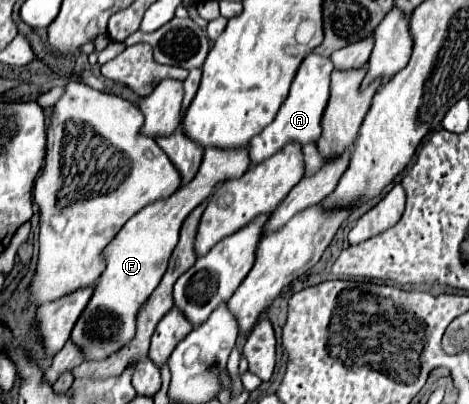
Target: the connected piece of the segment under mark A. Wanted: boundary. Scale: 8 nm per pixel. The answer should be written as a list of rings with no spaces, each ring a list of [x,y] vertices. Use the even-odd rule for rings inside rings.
[[[311,53],[305,57],[303,65],[299,67],[293,83],[291,83],[291,91],[289,97],[285,99],[285,103],[281,105],[277,117],[259,133],[251,139],[251,147],[249,147],[249,155],[253,165],[257,165],[259,161],[271,157],[273,153],[277,153],[283,145],[291,143],[291,141],[299,141],[301,145],[317,141],[321,135],[321,117],[323,111],[327,107],[329,101],[329,75],[333,71],[333,63],[327,57],[321,57],[317,53]]]

